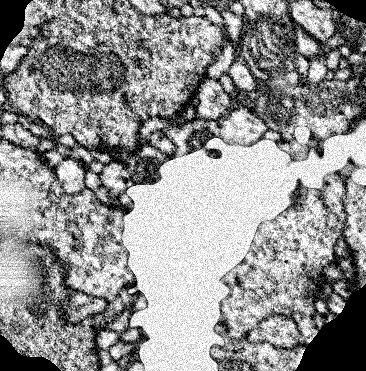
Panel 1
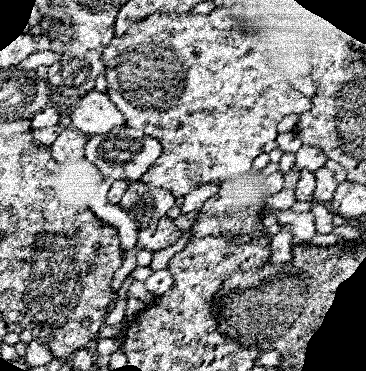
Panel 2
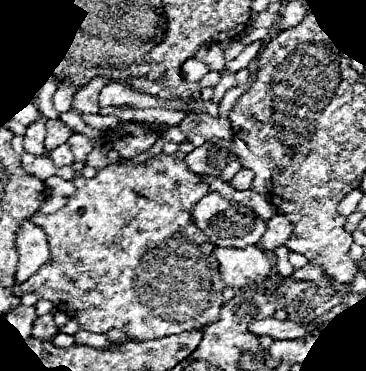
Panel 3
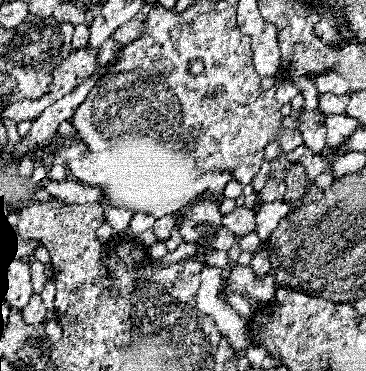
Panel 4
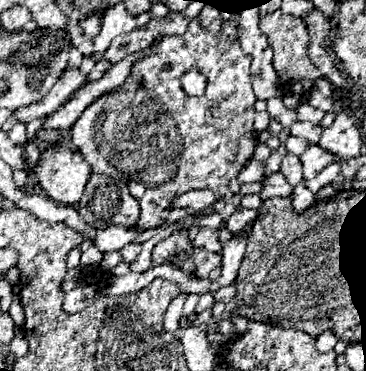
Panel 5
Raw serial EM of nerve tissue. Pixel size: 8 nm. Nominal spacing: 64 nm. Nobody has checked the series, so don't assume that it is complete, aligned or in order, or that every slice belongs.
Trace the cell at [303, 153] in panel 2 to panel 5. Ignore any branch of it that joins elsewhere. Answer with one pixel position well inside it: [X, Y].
[306, 113]

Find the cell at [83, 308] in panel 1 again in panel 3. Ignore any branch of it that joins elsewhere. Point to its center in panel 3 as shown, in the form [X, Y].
[84, 101]

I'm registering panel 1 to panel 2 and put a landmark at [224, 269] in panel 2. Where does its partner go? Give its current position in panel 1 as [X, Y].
[79, 246]

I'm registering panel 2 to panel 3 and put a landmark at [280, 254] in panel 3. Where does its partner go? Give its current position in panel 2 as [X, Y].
[58, 133]

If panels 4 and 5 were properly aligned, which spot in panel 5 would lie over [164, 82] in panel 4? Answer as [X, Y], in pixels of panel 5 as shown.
[160, 98]

